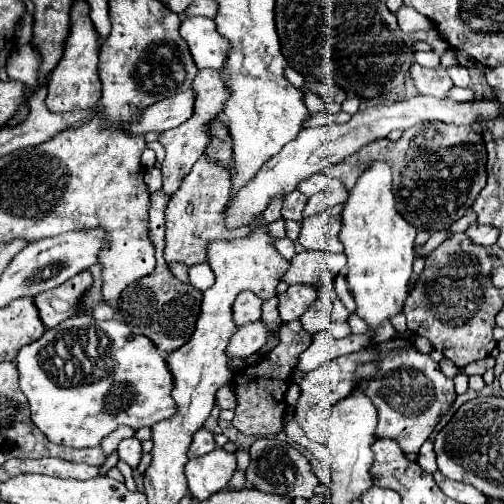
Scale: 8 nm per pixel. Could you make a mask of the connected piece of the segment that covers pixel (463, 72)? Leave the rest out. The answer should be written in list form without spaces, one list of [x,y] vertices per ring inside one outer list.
[[[452,67],[448,69],[448,75],[456,87],[470,87],[470,75],[466,67]]]

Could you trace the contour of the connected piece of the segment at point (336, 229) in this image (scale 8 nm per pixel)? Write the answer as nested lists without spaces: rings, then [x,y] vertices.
[[[322,211],[302,221],[298,241],[304,249],[342,253],[344,245],[340,241],[340,227],[342,223],[336,215],[332,215],[330,211]]]

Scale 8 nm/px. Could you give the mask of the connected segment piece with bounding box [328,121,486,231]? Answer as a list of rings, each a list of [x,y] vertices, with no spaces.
[[[420,123],[404,131],[404,135],[388,143],[386,139],[372,141],[360,151],[352,153],[340,165],[330,167],[328,175],[340,179],[346,187],[356,183],[356,177],[368,167],[368,161],[386,161],[390,157],[390,167],[394,173],[394,195],[400,215],[414,223],[416,229],[426,231],[444,231],[454,221],[458,221],[466,209],[478,197],[478,191],[486,185],[486,147],[482,141],[470,143],[468,125],[452,123]]]

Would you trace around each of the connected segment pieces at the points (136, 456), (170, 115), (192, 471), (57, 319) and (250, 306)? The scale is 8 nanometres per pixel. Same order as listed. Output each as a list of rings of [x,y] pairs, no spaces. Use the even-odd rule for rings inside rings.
[[[136,437],[122,439],[120,445],[118,445],[118,457],[134,469],[142,459],[142,443]]]
[[[182,91],[174,97],[162,99],[148,107],[136,123],[132,123],[132,133],[148,133],[148,131],[168,131],[172,127],[182,125],[192,117],[194,111],[194,91]]]
[[[214,449],[202,457],[194,457],[186,465],[188,491],[192,499],[204,501],[210,495],[224,491],[236,471],[236,455],[224,449]]]
[[[82,271],[52,291],[40,293],[34,303],[40,309],[40,319],[46,327],[56,327],[64,319],[78,315],[82,297],[92,287],[94,279],[90,271]]]
[[[242,291],[236,301],[232,303],[232,317],[234,317],[234,323],[236,327],[242,327],[244,323],[252,323],[252,321],[258,321],[260,319],[260,305],[262,305],[262,299],[252,293],[252,291]]]

